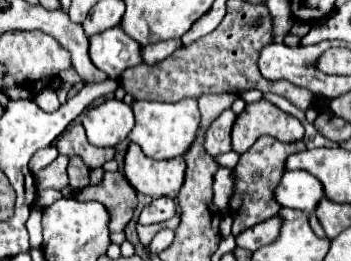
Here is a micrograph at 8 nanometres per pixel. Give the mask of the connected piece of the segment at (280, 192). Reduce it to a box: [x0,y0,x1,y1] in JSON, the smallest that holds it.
[275,169,325,213]

